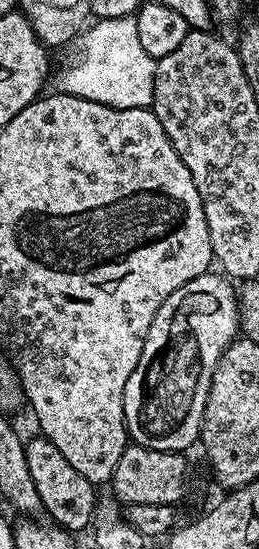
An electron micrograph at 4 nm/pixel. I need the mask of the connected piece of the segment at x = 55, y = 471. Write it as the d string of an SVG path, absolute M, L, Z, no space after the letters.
M45 437L25 440L26 460L28 461L28 473L32 473L32 481L36 485L36 493L40 493L42 511L50 514L55 524L63 531L79 533L91 526L96 519L96 508L99 496L94 495L95 484L88 481L88 477L83 477L81 473L76 473L72 465L62 454L52 441Z

